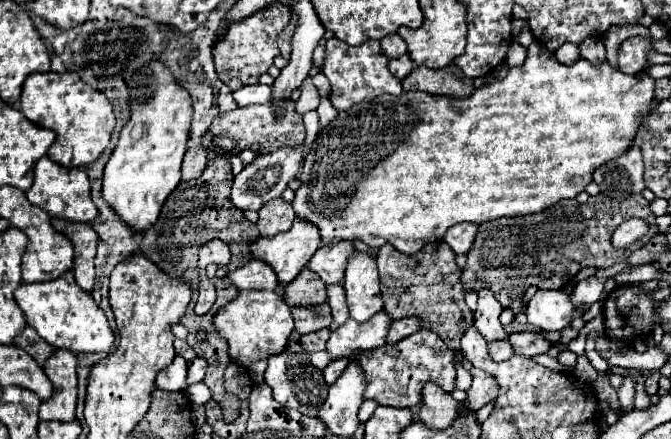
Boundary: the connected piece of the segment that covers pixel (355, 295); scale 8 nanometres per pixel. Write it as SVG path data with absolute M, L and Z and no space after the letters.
M363 252L353 254L347 264L343 288L349 304L349 314L357 322L367 322L371 316L383 310L375 258Z

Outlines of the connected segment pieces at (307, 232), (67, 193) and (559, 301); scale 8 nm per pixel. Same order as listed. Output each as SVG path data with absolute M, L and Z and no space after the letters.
M297 218L289 232L281 232L273 238L259 236L255 242L251 242L251 256L269 264L279 284L285 288L307 266L319 246L319 230Z
M47 156L35 164L35 178L33 186L27 190L27 198L33 206L41 206L51 217L67 218L71 222L93 222L97 216L97 208L91 202L91 186L85 170L57 166Z
M537 290L537 294L529 300L525 314L527 314L529 324L533 324L535 328L553 332L553 330L563 330L563 328L571 326L573 310L575 310L575 306L571 304L571 296L567 292L563 292L563 290Z

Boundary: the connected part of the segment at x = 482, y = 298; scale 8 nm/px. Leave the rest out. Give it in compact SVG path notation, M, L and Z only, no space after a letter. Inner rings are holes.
M487 288L479 290L479 308L475 312L475 328L479 330L479 334L483 334L487 342L509 340L509 332L501 328L499 314L501 314L501 308L495 296L491 294L491 290Z

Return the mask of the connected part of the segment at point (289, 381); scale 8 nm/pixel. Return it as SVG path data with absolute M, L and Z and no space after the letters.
M289 342L289 346L269 358L269 366L265 370L265 384L273 390L273 398L287 408L299 410L305 416L317 416L325 398L327 398L327 382L323 380L323 372L313 368L309 362L309 354L301 348L299 342Z

